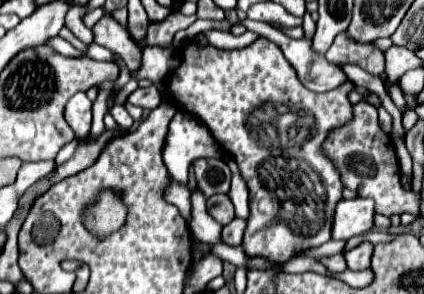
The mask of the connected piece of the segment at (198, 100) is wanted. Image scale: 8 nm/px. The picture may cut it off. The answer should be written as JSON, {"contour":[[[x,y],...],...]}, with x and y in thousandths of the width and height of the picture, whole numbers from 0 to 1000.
{"contour":[[[627,126],[604,133],[575,167],[514,167],[505,153],[476,153],[443,139],[425,160],[425,221],[396,262],[401,337],[443,384],[481,412],[509,480],[552,527],[566,595],[590,650],[590,738],[575,793],[575,847],[585,867],[618,867],[642,888],[679,888],[698,854],[750,840],[778,813],[783,731],[792,690],[807,677],[807,616],[783,554],[759,527],[755,486],[774,439],[811,425],[830,398],[830,350],[816,316],[830,310],[830,282],[778,316],[736,316],[712,296],[698,235],[675,207],[660,160]]]}

